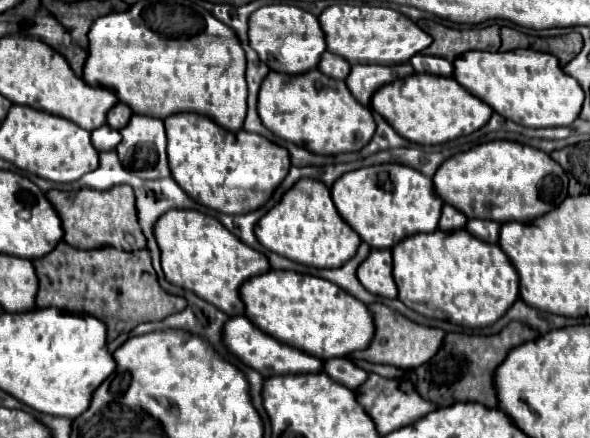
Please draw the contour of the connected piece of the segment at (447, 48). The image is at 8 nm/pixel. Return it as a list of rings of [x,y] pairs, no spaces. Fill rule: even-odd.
[[[431,20],[427,24],[427,32],[431,34],[433,44],[423,52],[431,56],[443,56],[445,60],[455,60],[467,50],[499,50],[501,46],[497,24],[487,28],[455,30]]]

